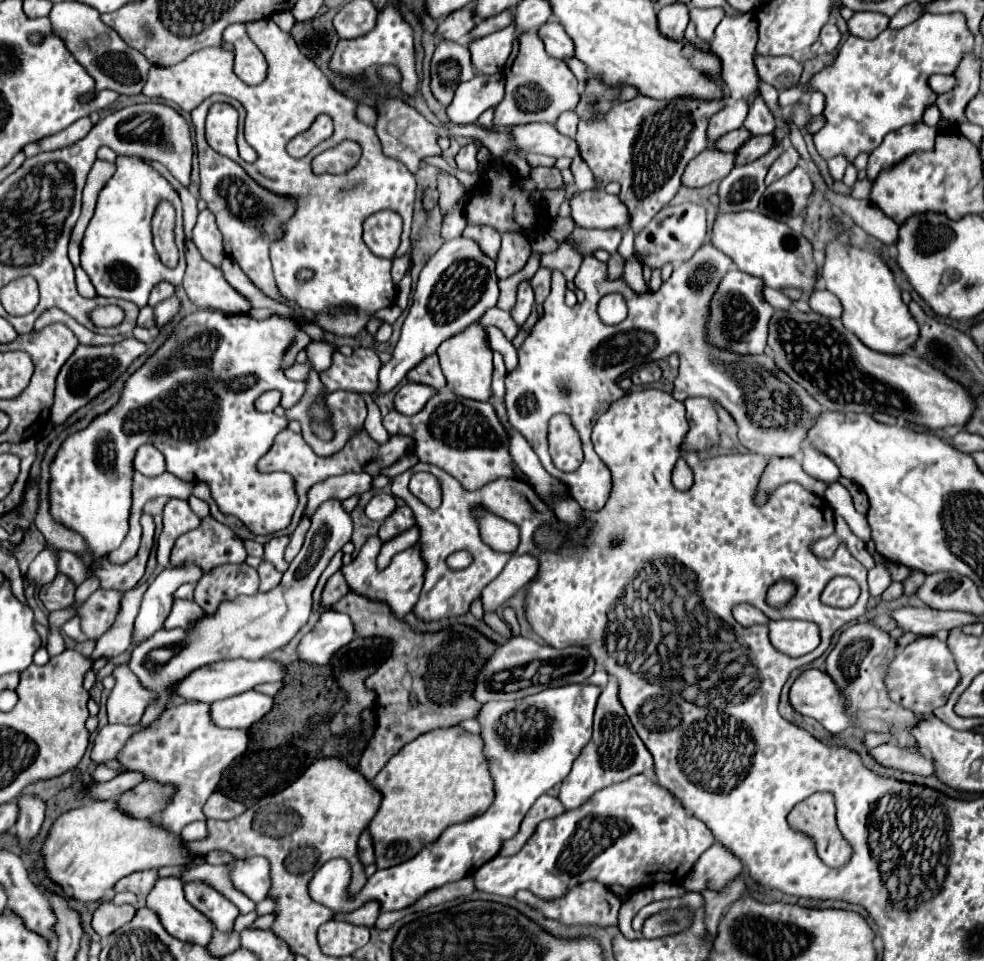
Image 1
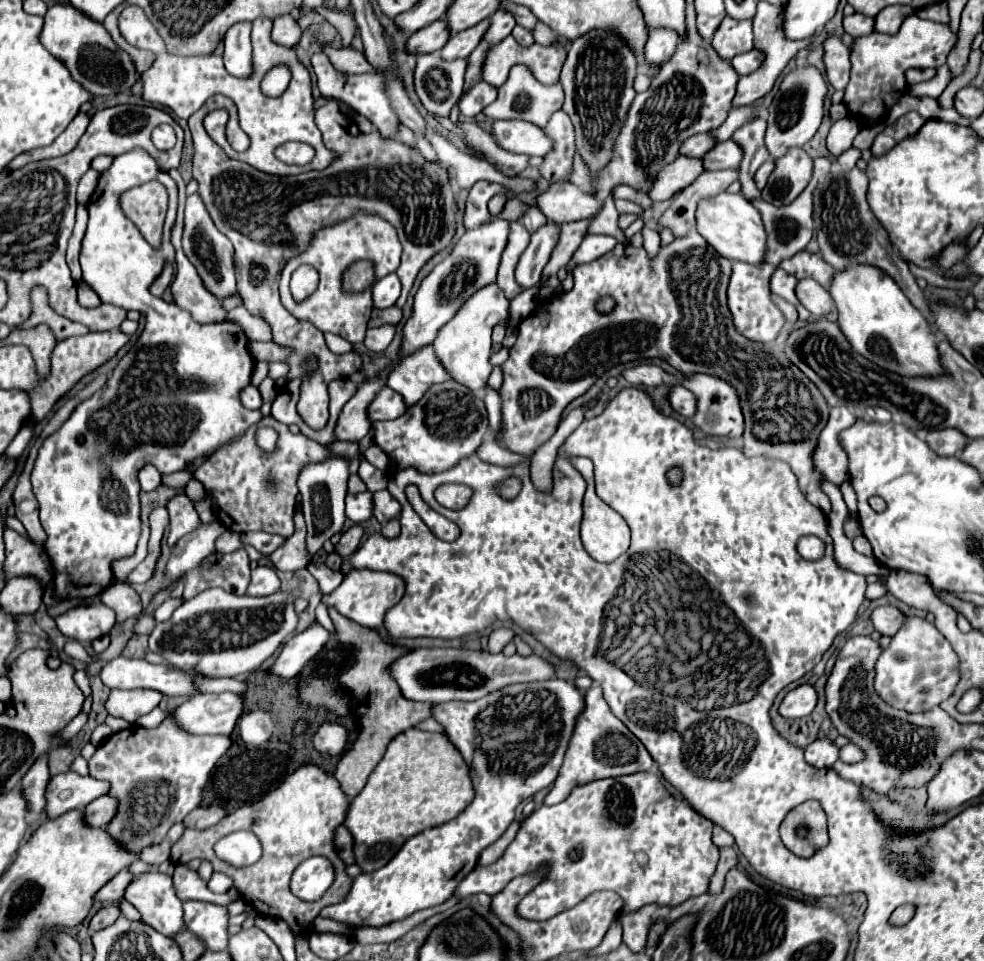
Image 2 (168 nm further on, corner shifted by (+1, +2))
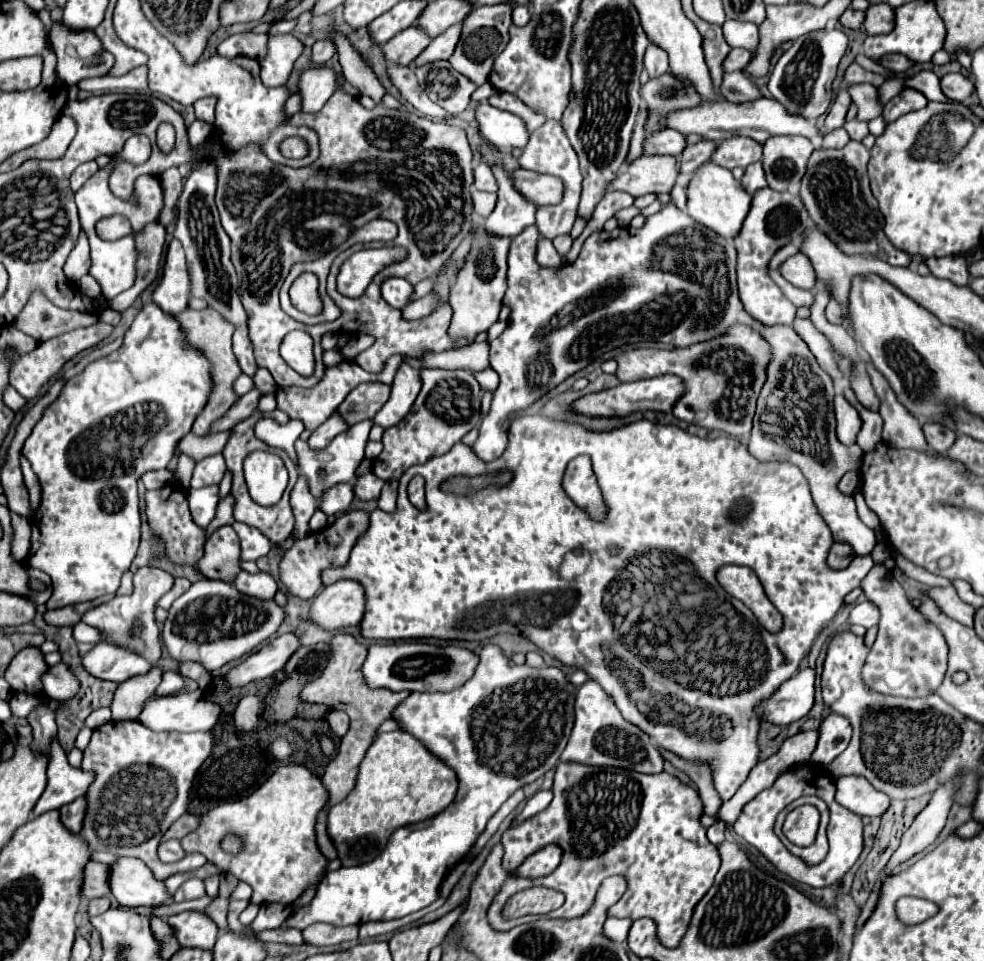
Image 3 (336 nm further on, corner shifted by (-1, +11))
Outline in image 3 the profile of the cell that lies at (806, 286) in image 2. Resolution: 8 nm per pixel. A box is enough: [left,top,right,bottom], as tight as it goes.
[780,253,816,289]

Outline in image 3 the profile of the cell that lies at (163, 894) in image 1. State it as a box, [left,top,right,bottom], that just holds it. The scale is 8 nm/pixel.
[108,857,170,907]

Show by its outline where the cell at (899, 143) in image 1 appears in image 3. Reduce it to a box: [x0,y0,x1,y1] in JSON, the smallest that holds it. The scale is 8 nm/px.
[884,87,928,123]

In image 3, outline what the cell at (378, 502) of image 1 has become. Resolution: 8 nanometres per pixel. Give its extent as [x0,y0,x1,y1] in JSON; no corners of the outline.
[320,483,354,515]

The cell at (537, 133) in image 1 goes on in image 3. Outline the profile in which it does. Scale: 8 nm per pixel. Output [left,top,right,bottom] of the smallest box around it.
[476,103,528,151]

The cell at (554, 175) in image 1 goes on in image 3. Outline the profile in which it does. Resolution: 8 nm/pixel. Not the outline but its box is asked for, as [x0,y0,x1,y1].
[448,3,512,85]

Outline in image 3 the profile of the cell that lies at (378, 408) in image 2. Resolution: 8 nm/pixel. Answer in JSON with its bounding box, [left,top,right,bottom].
[338,383,390,425]

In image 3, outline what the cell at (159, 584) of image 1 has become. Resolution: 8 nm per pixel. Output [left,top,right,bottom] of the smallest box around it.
[188,485,220,529]

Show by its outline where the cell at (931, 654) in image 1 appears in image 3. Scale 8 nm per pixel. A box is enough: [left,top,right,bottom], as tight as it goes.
[862,565,948,697]

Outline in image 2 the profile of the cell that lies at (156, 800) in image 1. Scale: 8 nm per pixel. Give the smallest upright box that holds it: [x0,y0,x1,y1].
[84,794,118,828]

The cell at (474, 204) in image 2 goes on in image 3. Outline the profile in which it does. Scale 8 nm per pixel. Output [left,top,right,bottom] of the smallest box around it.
[474,163,497,192]

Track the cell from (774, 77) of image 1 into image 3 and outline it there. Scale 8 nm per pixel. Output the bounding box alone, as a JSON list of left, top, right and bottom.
[722,49,752,71]

